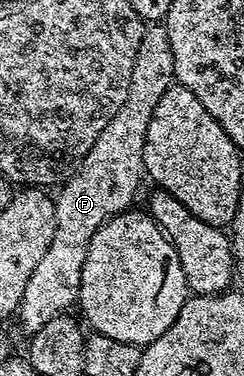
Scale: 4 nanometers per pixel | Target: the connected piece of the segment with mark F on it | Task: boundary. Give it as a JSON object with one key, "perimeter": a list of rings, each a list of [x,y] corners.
{"perimeter":[[[145,26],[138,53],[134,57],[134,73],[130,73],[130,89],[122,109],[110,117],[110,125],[98,133],[98,141],[94,141],[90,153],[86,153],[80,166],[55,196],[54,238],[50,240],[50,249],[46,249],[42,261],[38,261],[34,273],[30,273],[30,281],[26,281],[26,293],[22,293],[18,308],[25,332],[42,329],[46,321],[71,312],[77,306],[82,285],[82,265],[86,261],[86,249],[90,249],[90,237],[94,237],[94,233],[107,219],[133,206],[132,198],[140,187],[140,175],[142,179],[145,174],[146,125],[150,125],[154,105],[162,101],[162,93],[174,86],[175,77],[174,53],[170,49],[167,26]]]}

